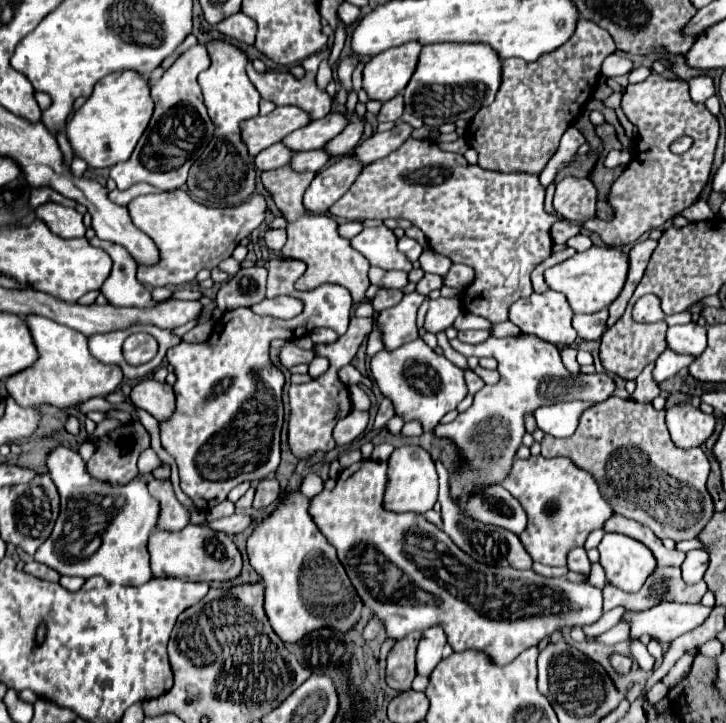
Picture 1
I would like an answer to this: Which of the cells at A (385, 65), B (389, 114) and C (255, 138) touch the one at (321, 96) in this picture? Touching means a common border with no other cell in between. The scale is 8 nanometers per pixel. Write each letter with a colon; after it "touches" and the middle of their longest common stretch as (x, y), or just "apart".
A: apart
B: apart
C: touches (298, 107)

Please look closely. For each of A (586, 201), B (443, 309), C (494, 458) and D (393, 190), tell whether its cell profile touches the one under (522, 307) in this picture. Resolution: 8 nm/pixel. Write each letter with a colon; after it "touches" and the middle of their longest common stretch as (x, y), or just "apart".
A: apart
B: apart
C: touches (540, 339)
D: touches (515, 301)

